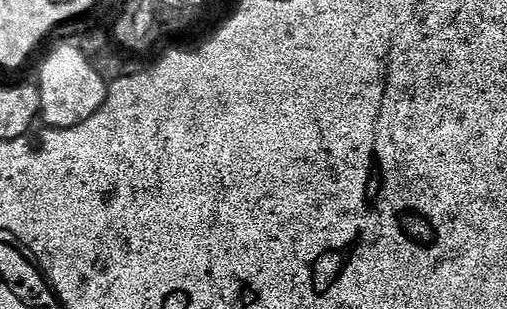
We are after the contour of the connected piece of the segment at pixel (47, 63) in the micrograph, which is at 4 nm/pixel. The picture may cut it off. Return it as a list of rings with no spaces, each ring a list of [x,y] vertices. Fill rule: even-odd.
[[[63,44],[56,52],[51,52],[43,60],[39,68],[39,111],[41,120],[49,128],[68,128],[81,126],[85,118],[93,118],[107,97],[108,81],[93,70],[86,51],[82,47],[74,48],[71,44]]]

